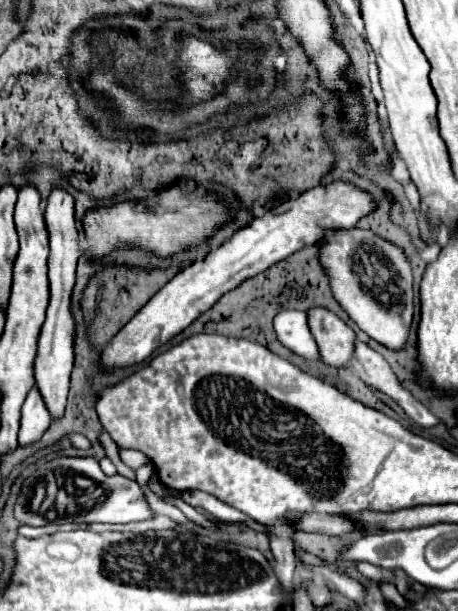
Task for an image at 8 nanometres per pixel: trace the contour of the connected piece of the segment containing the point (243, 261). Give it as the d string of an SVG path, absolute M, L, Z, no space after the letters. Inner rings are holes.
M333 180L331 184L319 184L305 190L297 198L279 204L253 218L247 228L241 228L231 240L223 242L217 250L209 252L205 260L193 262L175 274L109 342L103 350L101 362L105 366L129 366L143 362L155 348L179 334L205 310L209 310L225 292L237 288L241 282L265 272L269 266L301 250L305 244L319 242L327 230L353 228L361 218L377 208L373 196L367 190L357 188L351 182Z

